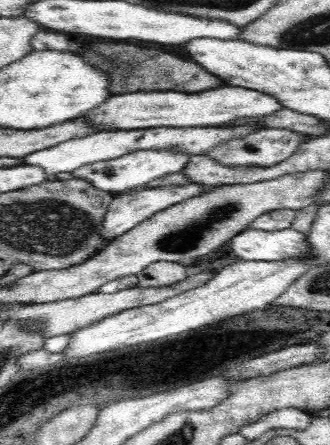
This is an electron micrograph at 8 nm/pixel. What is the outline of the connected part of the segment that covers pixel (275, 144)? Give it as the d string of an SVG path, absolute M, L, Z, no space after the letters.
M260 128L250 132L248 136L242 138L232 138L224 144L214 146L212 150L208 150L206 155L214 157L222 165L240 165L240 166L274 166L282 162L285 158L292 156L300 146L302 135L287 128Z

